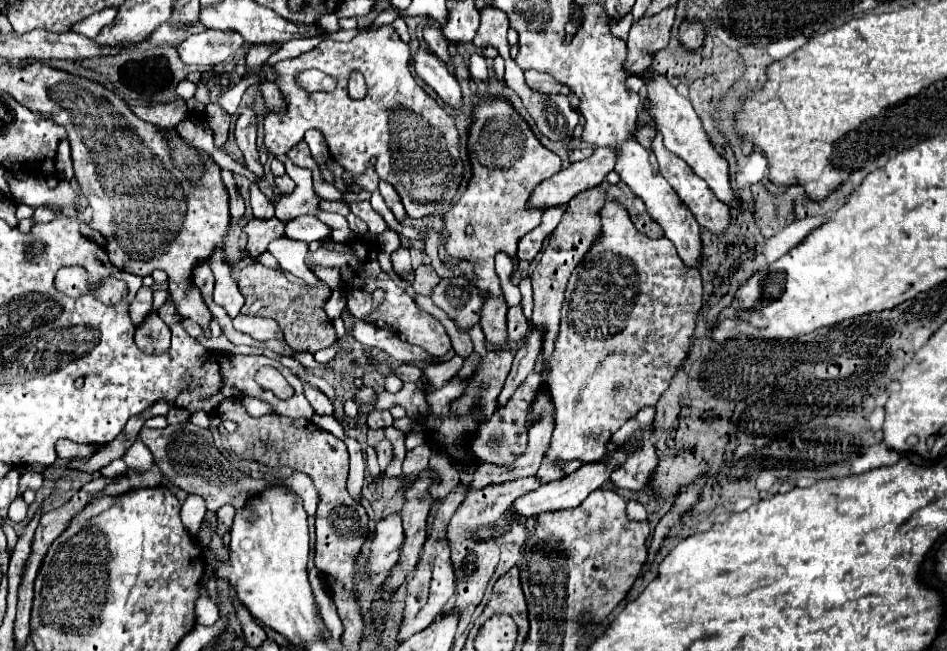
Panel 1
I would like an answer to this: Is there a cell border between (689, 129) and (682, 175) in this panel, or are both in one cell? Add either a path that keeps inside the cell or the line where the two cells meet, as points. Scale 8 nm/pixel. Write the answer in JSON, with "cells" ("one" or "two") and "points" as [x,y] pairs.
{"cells":"two","points":[[657,132],[662,133],[664,146],[670,152],[676,154],[676,156],[682,158],[702,180],[705,180],[716,197]]}

